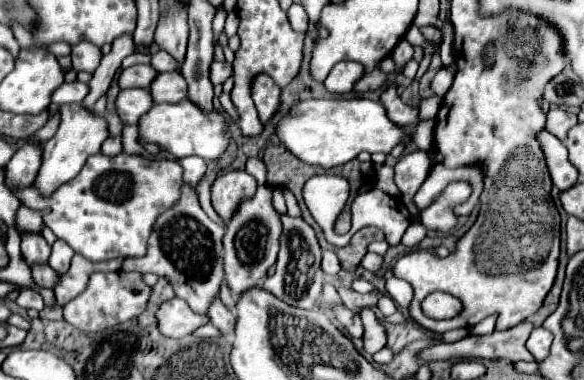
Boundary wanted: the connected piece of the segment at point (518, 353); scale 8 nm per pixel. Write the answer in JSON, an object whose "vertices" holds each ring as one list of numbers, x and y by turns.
{"vertices":[[523,321,513,329,507,331,493,331,487,337,469,335,457,343,439,343,423,349,417,359,423,363,429,363,433,359,505,359,509,363,513,361,535,361,533,355,529,355,525,341,529,333,533,331,533,323]]}

